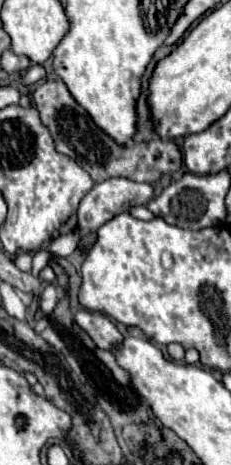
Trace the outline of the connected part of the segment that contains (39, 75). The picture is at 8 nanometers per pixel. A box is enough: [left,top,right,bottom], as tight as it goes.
[19,65,46,85]

